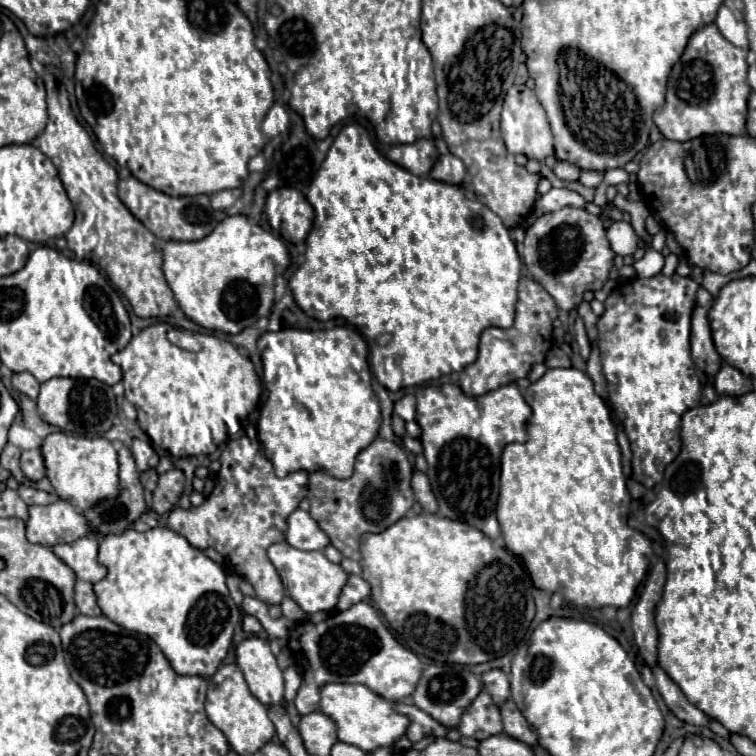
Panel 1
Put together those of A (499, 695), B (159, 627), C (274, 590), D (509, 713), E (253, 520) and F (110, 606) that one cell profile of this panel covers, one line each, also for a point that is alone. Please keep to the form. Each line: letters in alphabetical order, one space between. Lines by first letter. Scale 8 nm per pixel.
A
B F
C E
D

